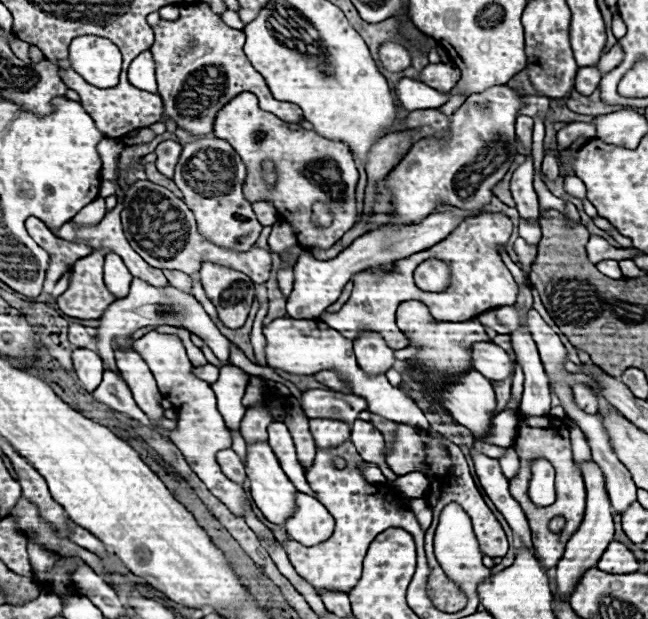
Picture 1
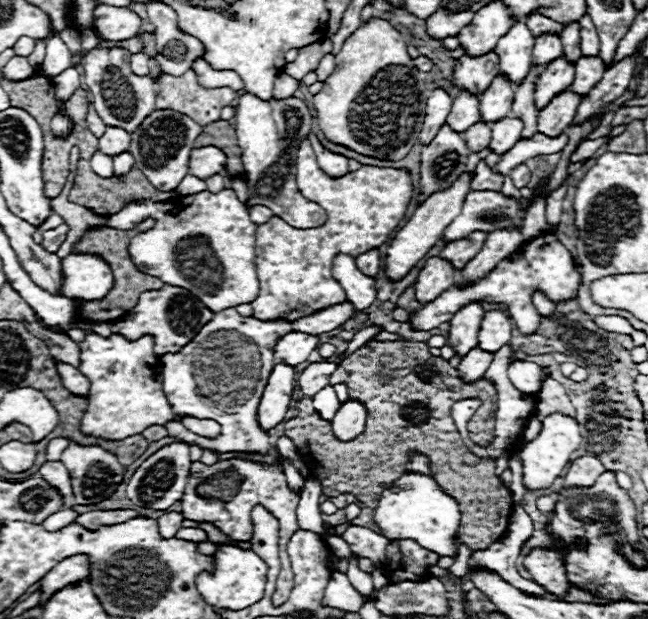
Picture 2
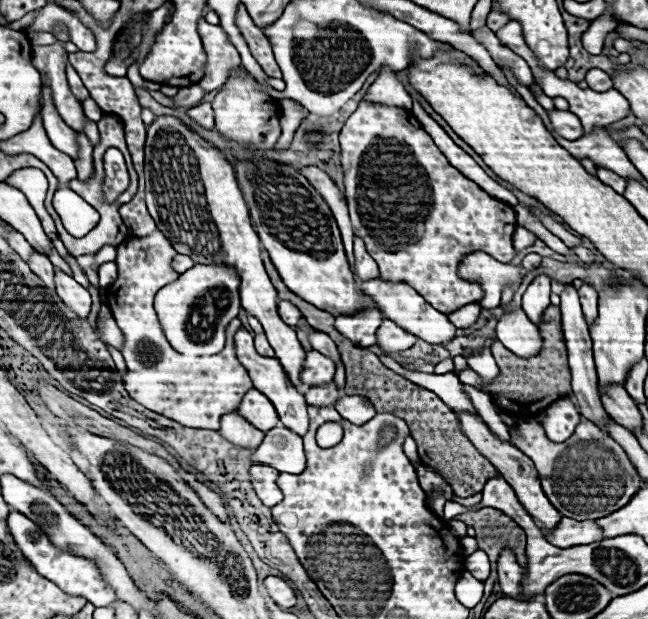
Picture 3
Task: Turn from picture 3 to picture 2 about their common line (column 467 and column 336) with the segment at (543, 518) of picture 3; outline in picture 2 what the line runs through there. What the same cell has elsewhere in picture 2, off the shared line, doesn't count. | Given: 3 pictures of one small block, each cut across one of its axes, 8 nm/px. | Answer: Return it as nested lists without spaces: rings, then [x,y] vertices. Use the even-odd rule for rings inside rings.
[[[346,400],[336,412],[336,416],[332,418],[332,430],[338,438],[350,440],[364,430],[366,416],[368,416],[368,410],[362,402]]]

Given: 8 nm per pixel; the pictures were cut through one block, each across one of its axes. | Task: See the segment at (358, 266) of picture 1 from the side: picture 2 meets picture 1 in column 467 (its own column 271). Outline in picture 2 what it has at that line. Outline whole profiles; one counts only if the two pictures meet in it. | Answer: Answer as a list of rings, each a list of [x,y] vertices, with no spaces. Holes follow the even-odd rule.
[[[254,206],[254,208],[250,208],[250,220],[254,224],[258,224],[258,226],[266,224],[272,216],[274,216],[274,212],[270,208],[266,208],[266,206]]]

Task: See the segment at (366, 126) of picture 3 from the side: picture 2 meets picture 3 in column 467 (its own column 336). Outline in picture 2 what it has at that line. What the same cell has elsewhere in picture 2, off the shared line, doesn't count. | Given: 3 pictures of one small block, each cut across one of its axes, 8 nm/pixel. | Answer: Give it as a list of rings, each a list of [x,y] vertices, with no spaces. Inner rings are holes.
[[[302,138],[298,152],[296,152],[296,186],[300,188],[300,194],[306,200],[316,202],[326,210],[326,222],[318,228],[294,228],[274,216],[266,226],[258,226],[256,230],[256,266],[258,266],[258,278],[260,278],[260,294],[252,302],[254,308],[254,318],[258,320],[298,320],[304,316],[310,316],[318,310],[336,306],[346,302],[346,292],[344,288],[332,278],[332,260],[336,254],[348,254],[348,256],[360,256],[372,248],[382,246],[392,230],[400,224],[404,218],[408,204],[414,194],[414,184],[412,176],[406,168],[378,168],[378,166],[360,166],[356,172],[348,172],[340,178],[330,178],[324,174],[318,164],[314,150],[310,146],[308,138]]]

